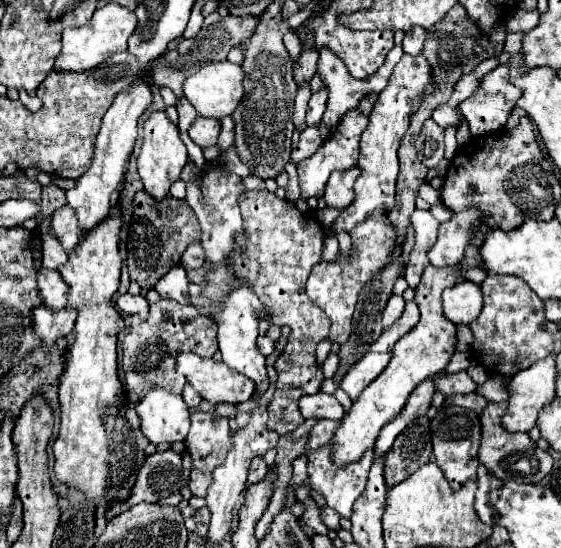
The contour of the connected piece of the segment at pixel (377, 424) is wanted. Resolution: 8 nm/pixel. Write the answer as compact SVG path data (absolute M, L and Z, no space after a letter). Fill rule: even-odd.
M460 264L448 266L448 268L436 268L436 266L426 266L422 272L422 280L416 288L416 304L420 308L420 322L406 334L402 336L396 346L394 346L394 356L386 370L368 386L364 392L354 400L352 408L346 412L342 418L340 426L334 430L334 436L330 440L332 444L332 462L338 468L344 468L346 464L358 462L366 450L376 446L376 436L380 436L380 430L384 424L394 420L412 390L428 376L438 374L448 360L454 354L454 344L456 344L456 326L444 318L442 314L442 290L448 286L454 286L460 278Z

